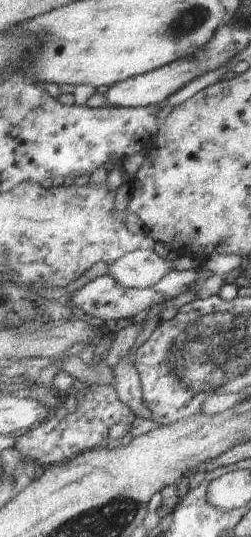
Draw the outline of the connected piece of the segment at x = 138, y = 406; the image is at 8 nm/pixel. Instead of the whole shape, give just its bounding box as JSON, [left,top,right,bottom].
[114,354,154,420]

